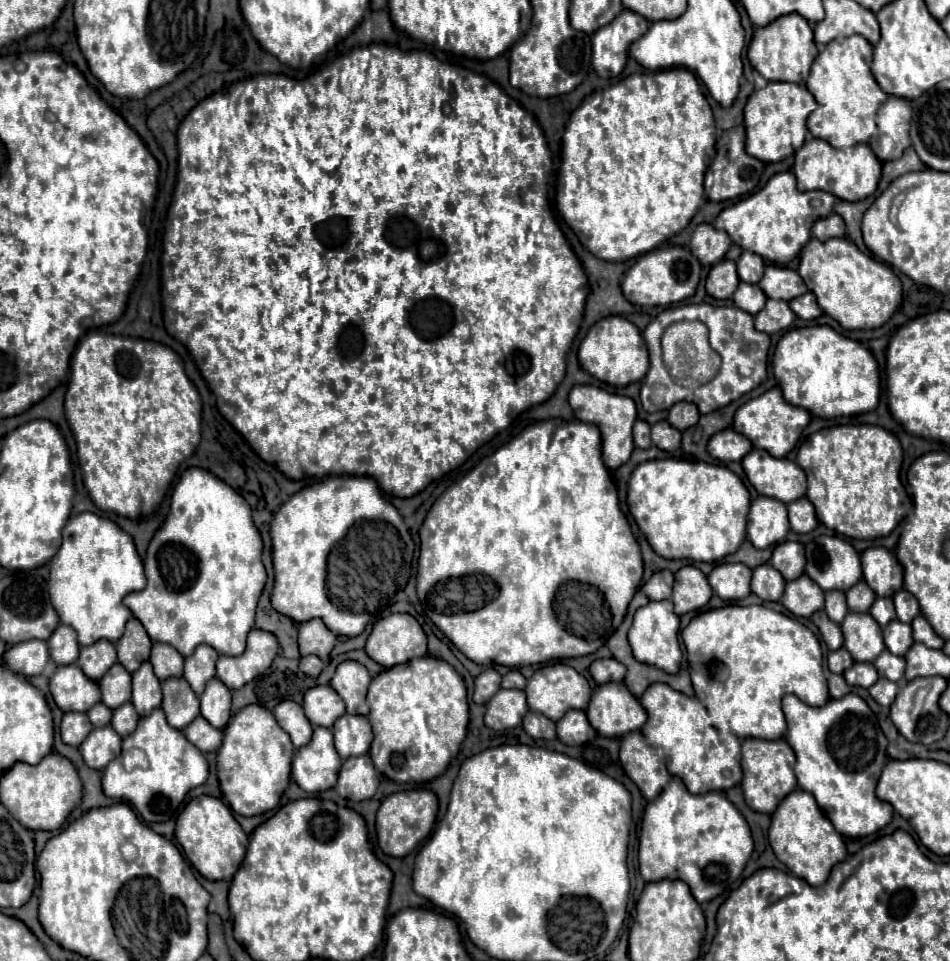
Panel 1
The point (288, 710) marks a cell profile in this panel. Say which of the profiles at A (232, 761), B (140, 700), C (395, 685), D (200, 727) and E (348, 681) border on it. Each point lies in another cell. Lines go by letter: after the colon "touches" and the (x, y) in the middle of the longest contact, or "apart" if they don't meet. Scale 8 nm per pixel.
A: touches (282, 728)
B: apart
C: apart
D: apart
E: apart

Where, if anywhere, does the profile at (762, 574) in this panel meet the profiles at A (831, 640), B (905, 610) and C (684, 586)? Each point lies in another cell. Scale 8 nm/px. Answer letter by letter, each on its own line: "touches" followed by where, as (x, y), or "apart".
A: apart
B: apart
C: apart

